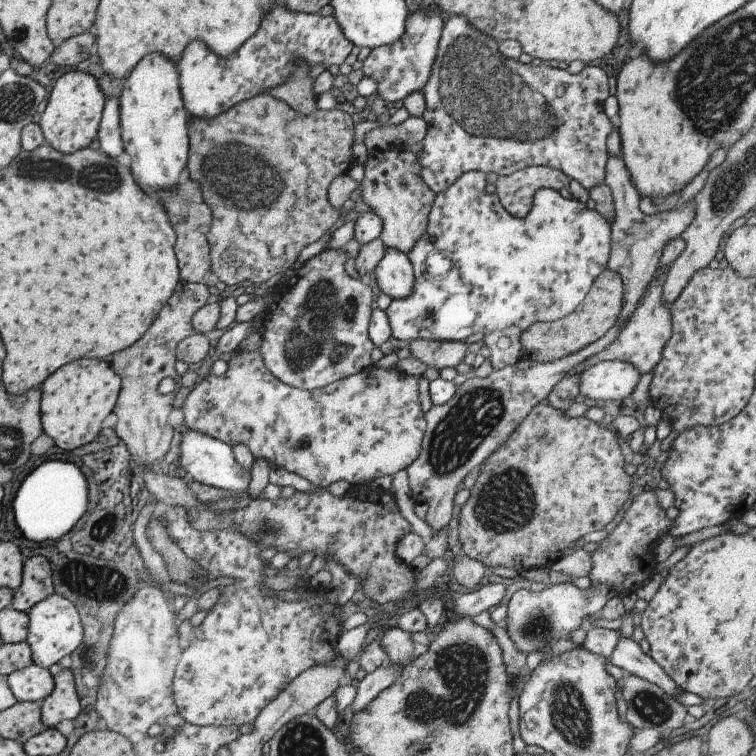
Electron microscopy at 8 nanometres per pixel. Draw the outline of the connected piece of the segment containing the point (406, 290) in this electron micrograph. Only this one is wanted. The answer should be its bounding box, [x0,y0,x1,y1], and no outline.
[375,246,416,299]

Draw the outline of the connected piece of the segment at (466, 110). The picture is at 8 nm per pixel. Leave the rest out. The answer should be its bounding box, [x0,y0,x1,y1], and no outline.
[419,15,614,193]

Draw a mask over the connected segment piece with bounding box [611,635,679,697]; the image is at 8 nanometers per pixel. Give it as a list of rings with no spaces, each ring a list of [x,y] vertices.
[[[621,635],[611,654],[612,664],[623,668],[626,673],[636,675],[653,682],[664,692],[674,697],[677,684],[654,662],[654,659],[642,650],[642,647],[631,638]]]

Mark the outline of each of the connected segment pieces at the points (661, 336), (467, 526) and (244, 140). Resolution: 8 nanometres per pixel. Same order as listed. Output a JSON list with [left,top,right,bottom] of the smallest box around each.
[[566,237,686,376],[458,399,637,572],[185,93,355,286]]

